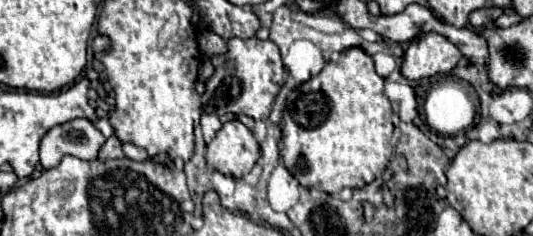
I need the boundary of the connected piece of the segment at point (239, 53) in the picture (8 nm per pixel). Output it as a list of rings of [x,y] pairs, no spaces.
[[[230,38],[226,42],[226,52],[212,56],[214,74],[206,80],[206,90],[202,94],[202,110],[206,114],[246,114],[254,120],[268,120],[276,94],[288,78],[284,70],[278,46],[272,40],[260,38]]]

